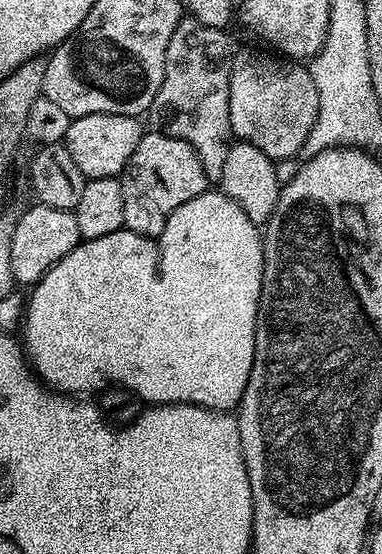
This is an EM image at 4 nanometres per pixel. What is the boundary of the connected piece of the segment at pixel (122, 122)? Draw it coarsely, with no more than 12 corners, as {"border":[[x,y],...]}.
{"border":[[135,115],[71,120],[64,146],[85,180],[114,179],[146,127]]}

